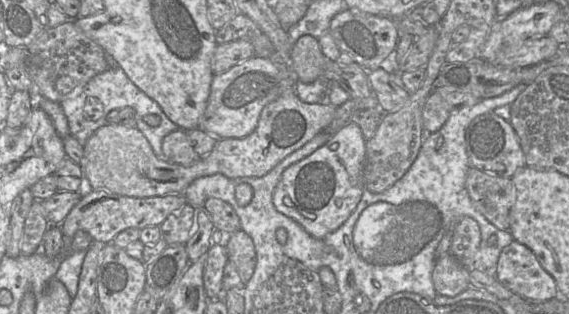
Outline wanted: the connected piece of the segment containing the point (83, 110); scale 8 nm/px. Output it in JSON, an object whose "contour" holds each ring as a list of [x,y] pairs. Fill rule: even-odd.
{"contour":[[[121,67],[109,68],[91,78],[79,91],[71,93],[60,103],[61,108],[68,120],[70,134],[73,135],[81,145],[85,145],[90,136],[100,127],[108,124],[107,114],[114,109],[120,110],[124,107],[132,107],[136,112],[136,128],[140,130],[151,145],[156,157],[163,159],[162,141],[166,135],[179,129],[163,112],[157,102],[141,91],[126,75]],[[147,115],[160,117],[158,126],[149,126],[144,118]]]}

